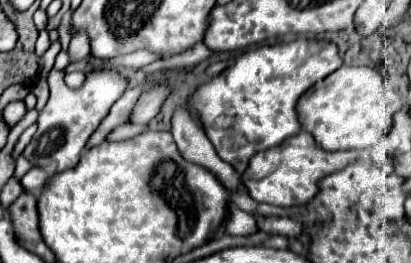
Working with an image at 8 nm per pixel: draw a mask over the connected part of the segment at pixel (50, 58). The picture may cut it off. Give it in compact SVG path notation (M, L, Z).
M57 40L57 42L53 42L51 48L41 56L39 70L49 70L49 68L53 68L53 62L55 62L55 56L59 54L59 50L61 50L61 46L59 46L59 40Z

